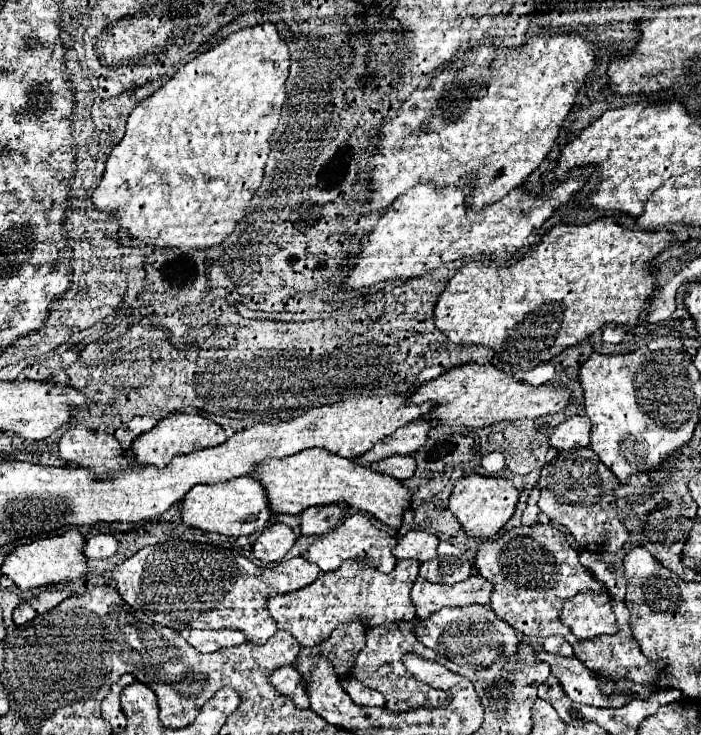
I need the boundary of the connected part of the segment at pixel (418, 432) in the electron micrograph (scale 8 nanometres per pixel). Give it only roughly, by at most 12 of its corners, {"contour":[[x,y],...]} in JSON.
{"contour":[[430,421],[396,429],[360,457],[368,467],[394,453],[416,453],[426,443]]}

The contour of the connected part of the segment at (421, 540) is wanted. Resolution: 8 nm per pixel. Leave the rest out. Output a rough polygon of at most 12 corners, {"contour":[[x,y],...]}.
{"contour":[[408,531],[394,547],[396,559],[420,563],[436,557],[438,537]]}

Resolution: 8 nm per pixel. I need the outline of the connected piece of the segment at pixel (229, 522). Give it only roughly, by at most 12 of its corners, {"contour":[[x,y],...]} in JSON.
{"contour":[[254,477],[196,485],[184,525],[228,537],[262,531],[272,509]]}

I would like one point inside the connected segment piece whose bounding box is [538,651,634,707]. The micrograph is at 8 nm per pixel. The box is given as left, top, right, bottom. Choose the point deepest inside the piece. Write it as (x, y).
(583, 686)

